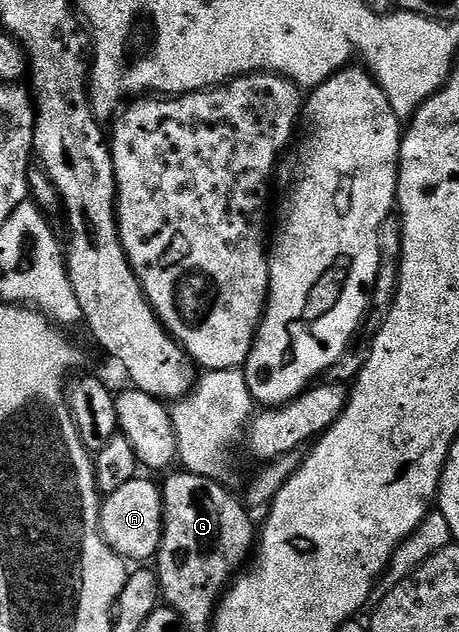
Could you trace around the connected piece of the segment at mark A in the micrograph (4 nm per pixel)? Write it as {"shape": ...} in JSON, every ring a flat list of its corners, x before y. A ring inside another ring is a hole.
{"shape":[[136,476,117,492,103,498,103,507,99,517,99,527,103,533,105,544,113,548,113,552,128,563,143,564,146,558,154,559,159,552,163,539,163,507,161,505,161,490,144,476]]}

